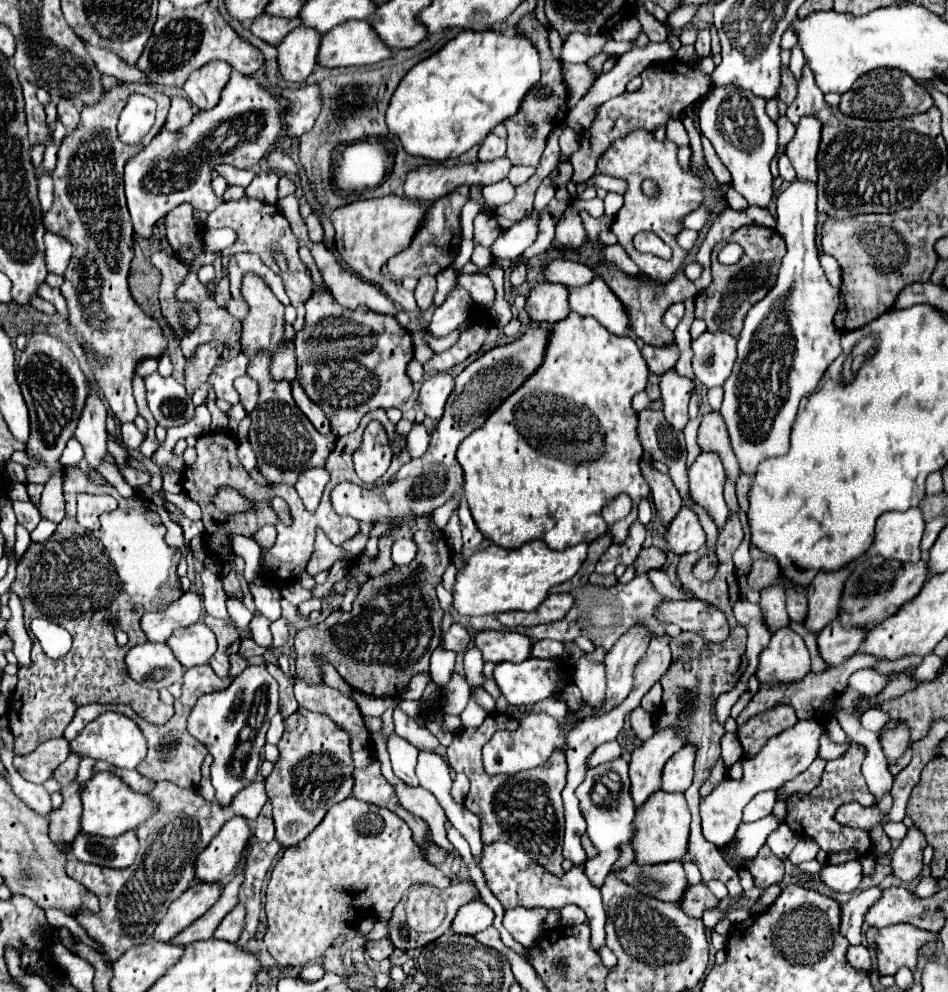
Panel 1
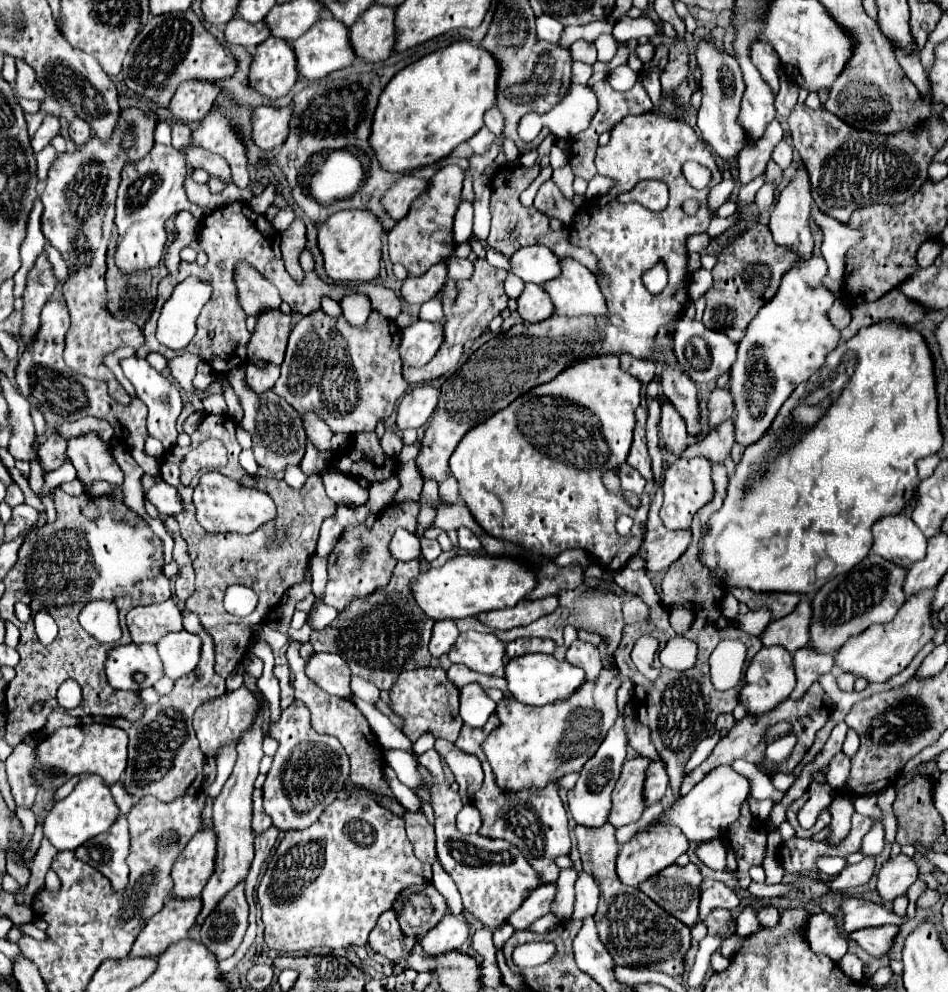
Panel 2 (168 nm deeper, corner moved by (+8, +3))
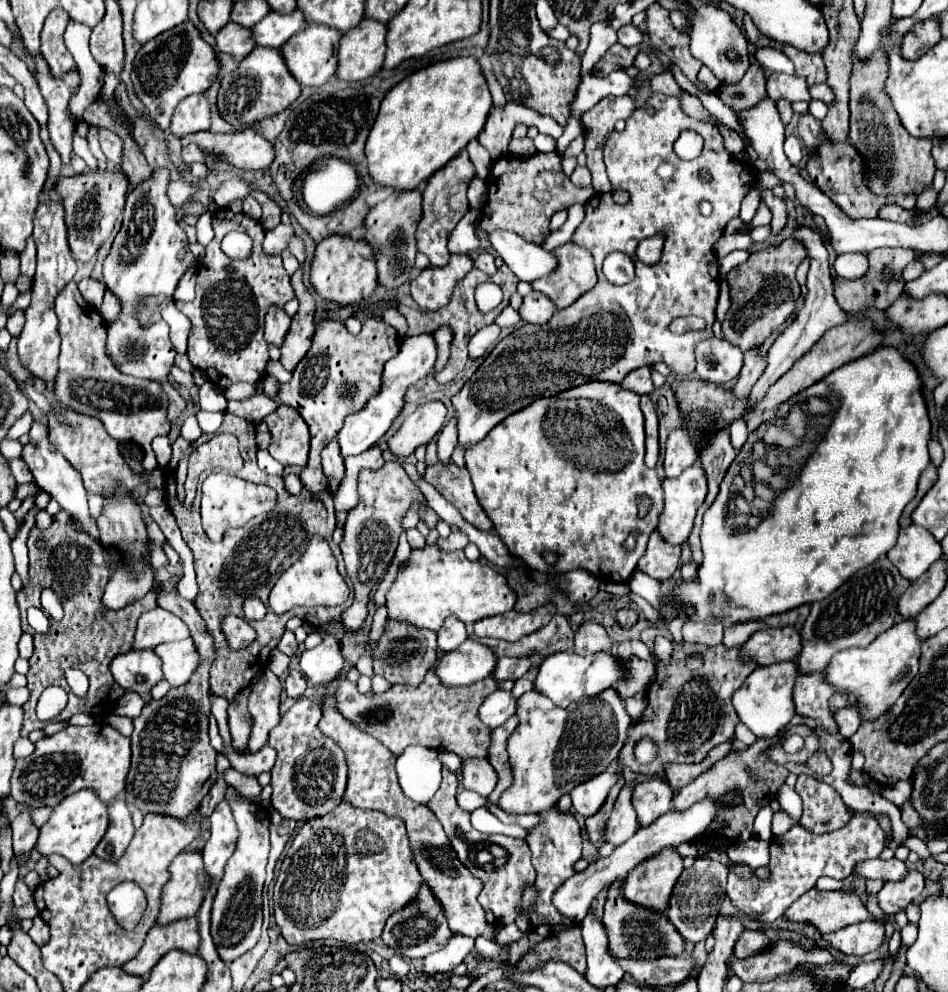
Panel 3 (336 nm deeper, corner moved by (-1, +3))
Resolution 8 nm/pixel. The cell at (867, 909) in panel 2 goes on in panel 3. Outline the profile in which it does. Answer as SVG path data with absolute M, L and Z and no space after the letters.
M810 889L792 903L786 913L796 923L814 923L822 935L834 933L854 923L872 921L874 915L866 909L856 891L816 891Z

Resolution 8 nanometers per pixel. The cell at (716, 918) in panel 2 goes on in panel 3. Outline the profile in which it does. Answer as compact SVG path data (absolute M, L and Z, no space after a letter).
M742 931L742 935L738 937L736 945L734 945L734 955L744 959L750 955L756 955L760 951L764 951L764 947L770 945L770 939L764 935L764 931Z

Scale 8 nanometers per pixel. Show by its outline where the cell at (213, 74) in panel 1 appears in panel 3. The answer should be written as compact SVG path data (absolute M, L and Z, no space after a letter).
M206 93L190 95L184 101L180 101L170 123L170 131L176 137L202 129L210 129L210 103Z

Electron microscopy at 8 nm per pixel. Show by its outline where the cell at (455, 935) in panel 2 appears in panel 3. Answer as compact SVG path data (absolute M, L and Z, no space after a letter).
M454 933L448 943L436 951L430 953L428 957L424 957L424 971L428 975L436 975L436 973L444 973L444 971L452 971L458 963L464 961L464 957L474 949L474 939Z

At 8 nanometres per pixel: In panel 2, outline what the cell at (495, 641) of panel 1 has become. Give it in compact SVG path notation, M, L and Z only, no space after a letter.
M465 631L457 637L447 657L451 663L465 665L471 671L495 675L499 669L503 669L505 643L491 633Z

